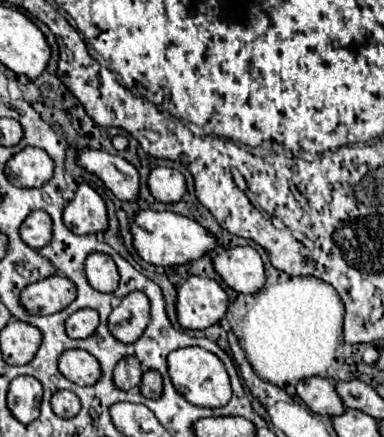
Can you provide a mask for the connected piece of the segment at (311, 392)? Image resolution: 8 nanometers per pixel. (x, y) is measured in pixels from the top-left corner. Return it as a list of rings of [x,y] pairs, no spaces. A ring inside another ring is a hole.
[[[326,377],[304,379],[304,383],[296,385],[296,393],[318,415],[336,417],[346,411],[342,405],[342,399],[336,393],[334,383]]]

